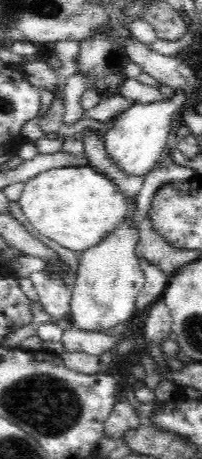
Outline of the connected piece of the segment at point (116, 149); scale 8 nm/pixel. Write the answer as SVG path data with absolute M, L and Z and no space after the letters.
M180 89L171 99L147 104L134 103L126 109L103 138L108 157L114 165L131 176L146 175L162 157L177 112L183 108L186 100L185 92Z

